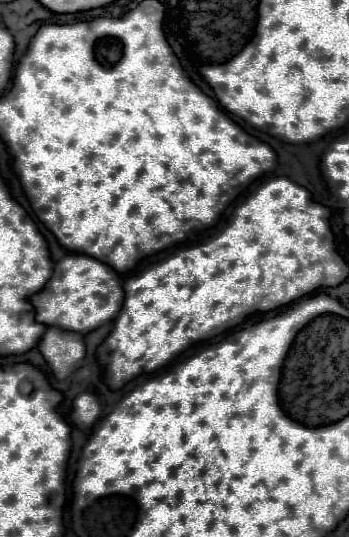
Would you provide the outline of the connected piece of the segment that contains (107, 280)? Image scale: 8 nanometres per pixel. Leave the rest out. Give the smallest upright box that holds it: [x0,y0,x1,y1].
[31,255,123,333]

